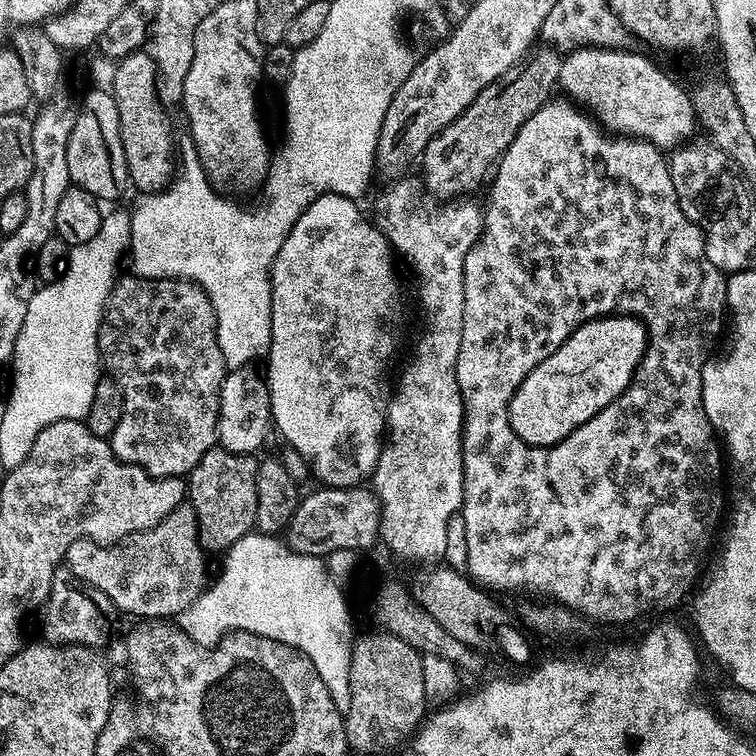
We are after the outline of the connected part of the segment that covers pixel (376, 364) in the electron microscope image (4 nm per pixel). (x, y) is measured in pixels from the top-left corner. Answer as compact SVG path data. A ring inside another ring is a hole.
M326 194L314 198L310 206L294 222L290 234L286 234L286 242L277 250L272 263L272 337L268 347L266 363L266 383L270 394L272 407L272 422L275 431L284 435L284 440L312 467L314 475L320 479L321 485L330 488L354 488L363 485L376 469L380 457L380 446L386 435L386 405L390 399L389 393L384 392L384 371L388 368L388 359L396 348L396 340L392 337L392 323L396 320L396 295L400 292L400 284L396 281L396 272L392 269L394 253L392 246L383 232L373 223L368 222L360 213L355 199L350 196Z

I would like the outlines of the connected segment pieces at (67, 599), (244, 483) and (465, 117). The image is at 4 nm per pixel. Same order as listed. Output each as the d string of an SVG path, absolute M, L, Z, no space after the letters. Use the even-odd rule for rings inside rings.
M66 566L56 569L50 582L50 594L42 605L44 612L45 641L54 644L85 644L88 648L103 649L113 639L112 623L118 617L118 609L90 582L82 582Z
M219 446L202 454L198 466L194 466L186 477L186 500L196 511L198 525L198 543L205 553L223 553L232 547L238 538L253 531L256 526L256 511L258 510L258 490L256 489L256 466L258 460L255 455L239 456L228 452Z
M544 46L541 52L535 52L527 57L523 67L511 78L482 90L461 116L450 122L450 126L443 128L428 143L422 165L430 187L438 187L441 180L445 190L452 192L448 194L472 193L470 191L483 182L484 175L493 171L510 142L514 142L526 118L530 118L543 104L553 99L555 92L552 91L561 83L564 70L561 53L551 46Z

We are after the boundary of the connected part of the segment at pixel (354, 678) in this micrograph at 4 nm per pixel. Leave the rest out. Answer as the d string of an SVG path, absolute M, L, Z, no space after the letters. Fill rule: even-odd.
M374 630L372 634L360 635L353 641L351 652L351 664L350 664L350 706L345 712L344 729L347 732L347 740L349 747L353 750L364 750L370 752L378 748L384 747L389 740L398 740L402 736L407 737L412 731L415 731L417 726L423 721L426 711L424 712L424 706L428 702L427 695L427 671L426 662L423 653L417 651L416 648L410 646L408 642L404 642L402 638L398 638L397 635L392 635L389 632L383 630Z

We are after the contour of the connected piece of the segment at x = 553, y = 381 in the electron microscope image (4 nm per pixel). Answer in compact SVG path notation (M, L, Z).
M613 314L586 322L550 354L518 386L508 407L514 434L534 448L550 448L567 438L606 406L610 406L632 383L632 375L648 349L648 331L635 316Z

